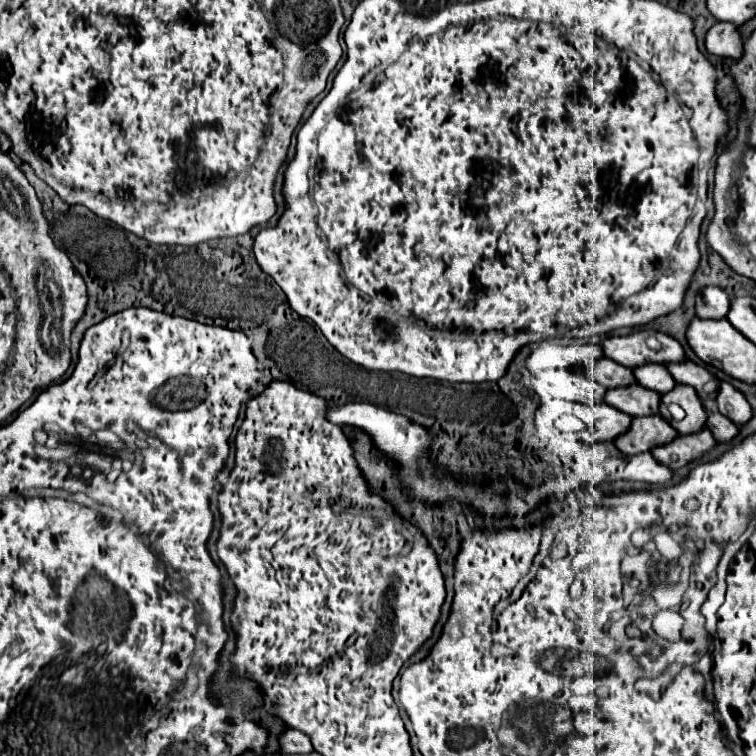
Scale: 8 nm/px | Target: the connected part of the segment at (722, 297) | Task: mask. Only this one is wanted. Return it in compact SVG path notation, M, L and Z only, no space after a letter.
M704 286L696 296L696 316L724 318L728 314L728 294L720 286Z

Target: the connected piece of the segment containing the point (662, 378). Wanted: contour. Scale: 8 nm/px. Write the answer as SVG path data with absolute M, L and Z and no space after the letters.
M644 364L640 368L634 368L634 378L636 382L640 382L644 388L652 388L654 392L668 392L668 388L672 388L672 384L676 384L672 380L672 376L668 376L668 370L660 364Z

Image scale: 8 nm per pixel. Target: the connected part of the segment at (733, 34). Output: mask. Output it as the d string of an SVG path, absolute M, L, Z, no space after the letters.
M716 22L706 34L706 50L714 56L722 58L740 58L742 52L742 38L734 24Z

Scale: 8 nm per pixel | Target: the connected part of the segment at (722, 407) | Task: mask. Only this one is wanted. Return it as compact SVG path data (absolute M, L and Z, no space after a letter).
M720 382L716 404L718 404L718 410L724 416L728 416L734 424L746 424L752 418L752 408L748 400L730 382Z

